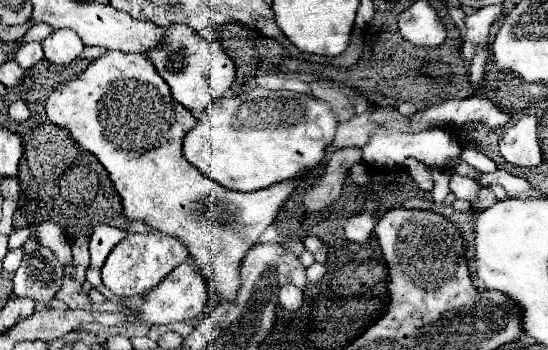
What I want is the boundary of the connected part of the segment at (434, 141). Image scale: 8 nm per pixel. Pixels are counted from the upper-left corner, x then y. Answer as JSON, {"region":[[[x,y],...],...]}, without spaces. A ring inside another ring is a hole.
{"region":[[[376,128],[374,134],[370,134],[370,140],[362,146],[362,160],[372,166],[386,166],[386,168],[402,168],[406,158],[416,158],[428,166],[444,166],[450,158],[460,156],[462,148],[452,132],[444,128],[430,128],[422,130],[418,134],[398,132],[390,128]]]}

